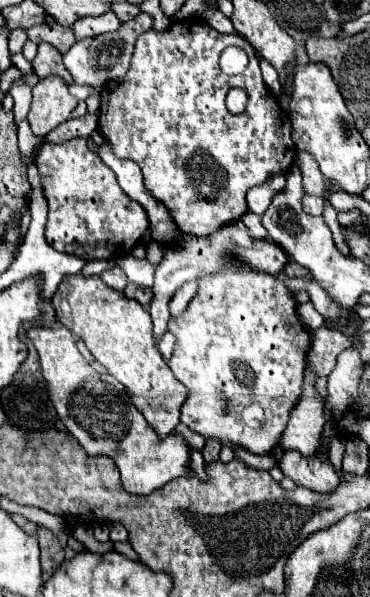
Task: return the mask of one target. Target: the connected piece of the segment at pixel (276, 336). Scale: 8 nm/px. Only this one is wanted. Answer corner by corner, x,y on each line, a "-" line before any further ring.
231,265
225,271
221,271
219,275
209,275
199,281
199,291
197,291
195,299
189,303
189,307
183,311
183,315
179,319
171,317
169,331
177,337
175,351
169,359
169,367
175,373
175,377
189,389
189,395
181,407
181,423
205,439
217,439
221,443
233,445
235,449
245,449
255,455
269,455
279,445
281,433
285,431
285,427
289,423
289,413
301,397
301,385
303,385
303,375
305,375
305,357
307,357
307,349
309,349
309,341
311,341
309,331
299,323
299,319
295,315
295,303
291,299
291,293
287,291
287,287
281,281
275,281
271,275
259,275
259,273
251,273
251,269
241,269
241,265

